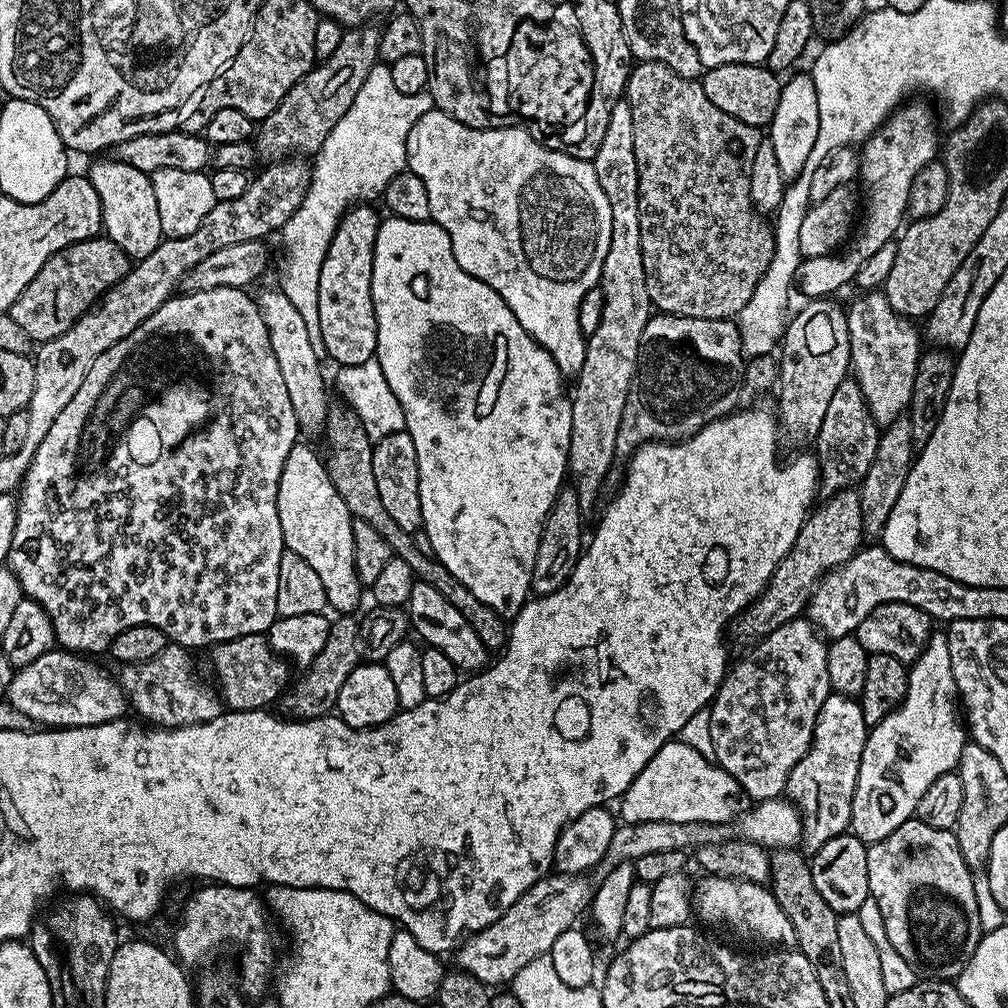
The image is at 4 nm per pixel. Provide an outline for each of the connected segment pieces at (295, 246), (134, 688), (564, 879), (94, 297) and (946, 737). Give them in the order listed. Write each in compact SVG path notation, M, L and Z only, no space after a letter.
M377 62L362 82L350 109L313 157L311 182L302 198L302 206L290 214L278 233L278 239L284 243L278 287L290 298L294 310L298 310L310 337L310 346L314 346L316 352L324 352L322 326L318 326L318 277L330 238L349 208L361 202L372 202L375 196L376 199L383 197L393 176L405 171L409 132L418 118L433 108L432 95L426 90L412 95L399 93L390 66Z
M170 642L162 654L154 654L154 658L146 662L126 664L119 669L120 687L124 689L131 711L136 711L141 721L162 728L181 728L183 724L205 724L220 716L222 704L217 689L207 688L196 677L192 656L189 649Z
M549 874L543 876L537 884L530 886L490 926L480 932L471 933L455 949L454 957L458 963L459 971L468 972L478 982L489 986L507 985L526 966L526 962L534 962L534 958L549 955L554 942L561 937L562 932L577 923L580 911L587 909L592 903L594 891L593 881L588 881L587 875L569 876L567 874Z
M93 238L71 244L46 261L42 270L34 274L30 286L18 294L6 311L30 334L33 342L58 338L58 334L66 334L70 326L78 323L80 317L128 273L129 267L130 257L113 240Z
M936 630L920 657L909 667L906 698L882 722L874 725L864 743L850 825L863 844L876 844L898 830L902 822L913 819L922 794L942 774L959 769L966 728L961 717L960 720L956 717L955 700L957 704L948 638L943 631Z

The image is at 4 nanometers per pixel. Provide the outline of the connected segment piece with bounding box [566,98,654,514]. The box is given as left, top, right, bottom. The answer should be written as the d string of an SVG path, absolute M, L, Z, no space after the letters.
M623 98L614 107L594 163L598 182L602 186L602 194L606 194L606 202L610 202L612 221L610 250L606 250L606 262L602 262L602 274L598 285L602 290L602 322L598 322L598 330L594 330L594 334L586 337L586 358L582 362L580 375L574 380L576 389L571 389L570 392L572 425L566 476L570 486L578 494L578 506L584 514L588 514L588 511L595 506L612 463L617 463L618 426L622 426L622 410L626 410L626 394L630 394L630 382L636 373L642 330L646 330L646 322L654 315L650 290L646 290L646 266L642 266L642 234L638 226L638 170L634 158L634 118L630 114L627 99Z

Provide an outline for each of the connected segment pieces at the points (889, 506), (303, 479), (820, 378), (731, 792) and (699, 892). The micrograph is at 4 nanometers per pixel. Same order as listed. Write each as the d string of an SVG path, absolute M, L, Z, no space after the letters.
M907 415L899 416L889 428L881 431L878 450L874 450L874 462L870 462L870 470L866 470L866 478L858 485L865 537L879 537L883 533L886 518L890 518L890 510L894 510L894 502L898 502L898 494L902 494L902 486L906 486L912 461L917 455L918 446L914 442L914 434L910 434Z
M297 442L290 450L286 458L286 466L282 470L282 478L278 482L276 501L278 502L278 522L282 522L284 546L287 551L298 554L302 562L307 562L317 572L318 579L322 582L322 590L326 590L328 608L331 611L334 610L333 613L336 614L352 614L357 611L355 608L360 604L360 591L362 591L362 585L354 566L352 530L354 517L350 514L346 502L338 498L338 490L334 490L334 482L330 482L328 469L321 453L319 456L308 444L311 443Z
M812 298L805 308L796 312L796 317L787 321L783 339L778 345L778 391L780 390L780 412L778 428L782 440L788 444L808 444L815 441L818 430L822 430L822 418L830 407L834 390L849 375L850 334L848 314L836 305L832 298Z
M671 740L662 745L659 748L658 754L654 756L643 768L642 773L638 774L638 778L631 783L627 790L623 793L618 801L619 819L625 824L637 824L638 822L650 822L650 821L666 821L666 822L682 822L683 824L727 824L733 823L743 816L752 806L752 801L744 790L741 789L740 783L733 778L732 775L727 774L724 768L720 765L712 763L709 757L699 754L693 747L686 746L685 743L679 740Z
M709 875L708 880L699 881L694 892L694 904L708 924L716 928L725 928L728 932L737 932L744 940L753 940L764 946L779 946L788 950L795 945L794 926L790 926L790 918L786 918L786 910L778 906L776 896L763 884L755 884L749 880L732 880L728 876Z

